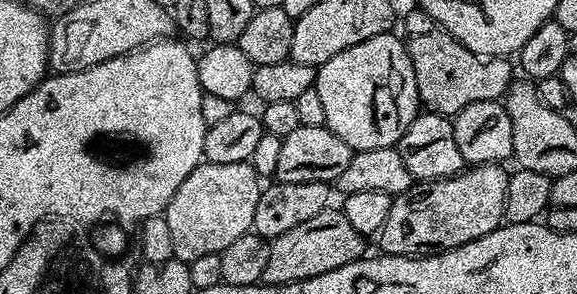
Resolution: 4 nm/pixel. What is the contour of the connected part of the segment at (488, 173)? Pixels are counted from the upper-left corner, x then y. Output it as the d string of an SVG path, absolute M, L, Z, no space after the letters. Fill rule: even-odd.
M480 163L468 166L451 176L450 179L436 179L422 185L412 185L408 191L394 196L389 209L389 217L385 217L385 225L378 236L378 250L384 255L413 255L448 251L454 247L465 245L469 241L477 241L477 237L485 237L493 229L504 222L503 210L507 200L506 166L497 163Z

